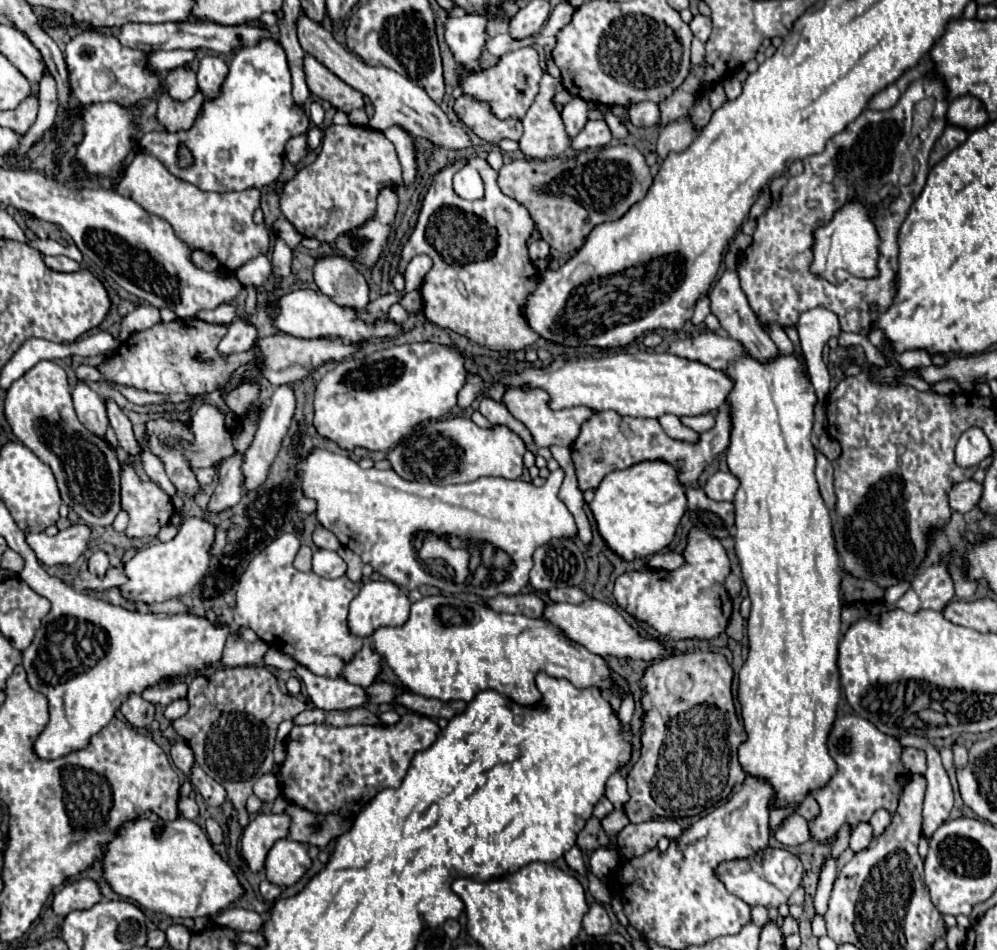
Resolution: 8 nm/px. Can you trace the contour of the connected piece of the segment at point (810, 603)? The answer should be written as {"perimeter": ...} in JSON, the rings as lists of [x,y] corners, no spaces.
{"perimeter":[[[742,356],[728,368],[728,376],[734,380],[734,388],[728,396],[728,406],[732,408],[732,436],[728,446],[728,468],[732,474],[738,476],[740,488],[734,498],[736,506],[736,556],[740,560],[742,568],[742,580],[748,588],[748,596],[752,600],[752,610],[748,618],[748,658],[744,666],[738,672],[738,702],[742,708],[742,720],[746,730],[746,740],[738,748],[738,762],[742,770],[758,780],[770,782],[774,788],[774,800],[770,804],[770,810],[774,808],[786,808],[790,804],[800,804],[812,790],[818,790],[828,784],[828,780],[836,774],[836,762],[832,760],[828,752],[828,734],[832,730],[832,724],[836,720],[836,706],[840,700],[840,680],[836,672],[836,644],[840,642],[842,630],[840,630],[840,580],[842,580],[842,568],[838,564],[836,548],[832,544],[832,522],[830,512],[818,492],[818,482],[814,478],[816,458],[814,458],[814,444],[810,440],[812,434],[812,420],[814,420],[814,404],[816,394],[812,392],[812,384],[808,378],[802,376],[804,364],[796,356],[778,356],[772,364],[760,364],[758,360],[750,356]]]}

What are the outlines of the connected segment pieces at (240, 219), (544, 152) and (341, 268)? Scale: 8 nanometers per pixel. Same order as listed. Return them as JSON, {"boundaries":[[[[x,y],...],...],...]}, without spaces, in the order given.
{"boundaries":[[[[138,152],[136,158],[126,168],[116,192],[132,196],[132,200],[136,200],[146,212],[152,212],[154,216],[160,216],[162,220],[166,220],[174,228],[174,234],[186,246],[212,254],[220,262],[220,266],[224,270],[228,270],[228,272],[240,268],[242,264],[246,264],[248,260],[252,260],[252,258],[256,258],[260,254],[266,254],[268,248],[270,248],[268,228],[264,224],[254,224],[254,220],[252,220],[254,210],[260,206],[260,190],[258,188],[248,188],[248,190],[242,190],[242,192],[224,192],[224,194],[220,194],[220,192],[204,192],[204,190],[200,190],[200,188],[172,176],[156,158],[152,158],[152,156],[144,154],[144,152]]],[[[544,72],[542,80],[540,80],[540,92],[536,94],[532,106],[526,110],[526,116],[522,118],[524,124],[524,134],[520,138],[520,150],[528,156],[528,158],[538,158],[538,160],[546,160],[546,158],[554,158],[560,156],[568,146],[570,146],[570,138],[566,134],[564,122],[560,118],[558,108],[554,106],[554,94],[562,90],[562,82],[550,76],[548,72]]],[[[338,254],[324,256],[316,262],[314,282],[320,292],[344,308],[364,310],[368,304],[368,284],[354,264]]]]}

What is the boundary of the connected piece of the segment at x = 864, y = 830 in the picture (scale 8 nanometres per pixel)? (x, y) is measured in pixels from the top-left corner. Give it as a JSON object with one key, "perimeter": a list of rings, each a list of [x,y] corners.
{"perimeter":[[[860,822],[854,830],[852,830],[852,836],[850,836],[850,848],[854,852],[860,852],[864,848],[868,848],[868,844],[874,840],[872,836],[872,826],[870,822]]]}

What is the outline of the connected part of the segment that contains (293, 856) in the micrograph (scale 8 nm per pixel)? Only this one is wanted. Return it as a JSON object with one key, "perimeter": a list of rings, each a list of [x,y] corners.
{"perimeter":[[[278,840],[266,856],[266,878],[276,886],[296,884],[310,868],[312,860],[304,844],[296,840]]]}

